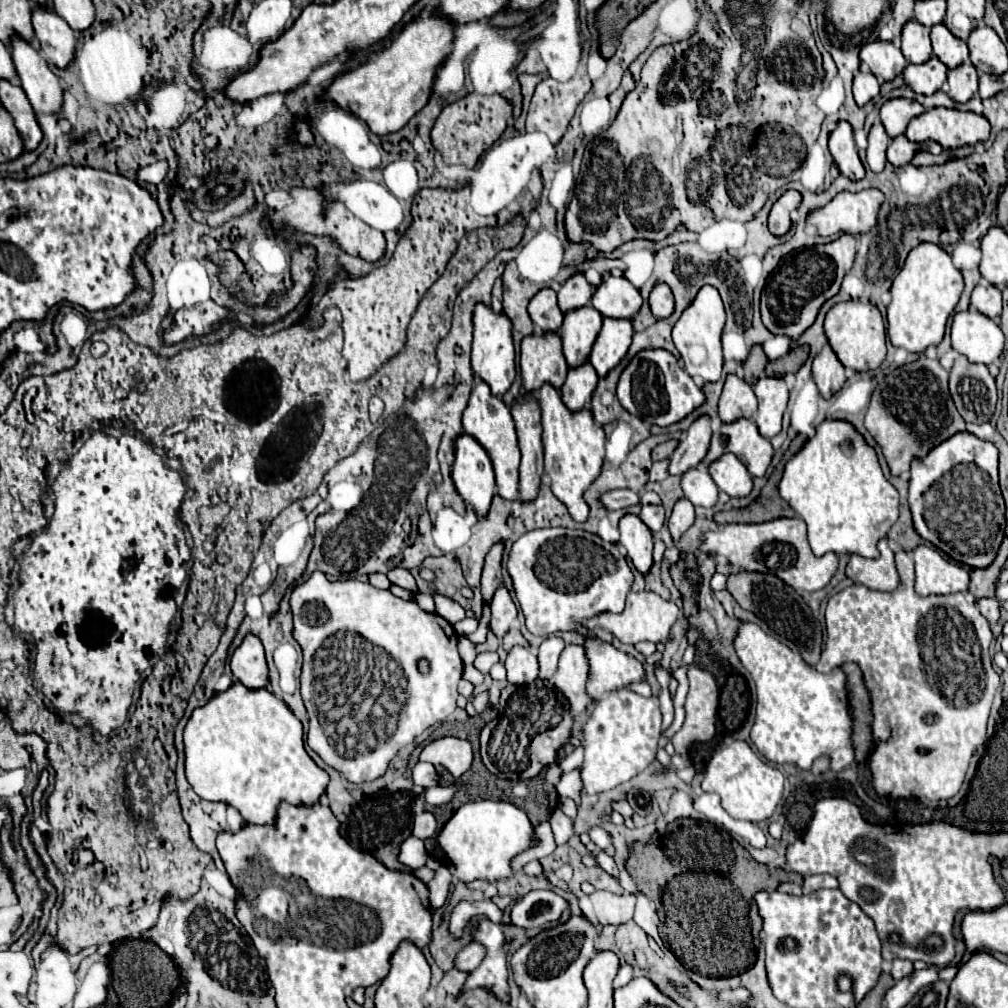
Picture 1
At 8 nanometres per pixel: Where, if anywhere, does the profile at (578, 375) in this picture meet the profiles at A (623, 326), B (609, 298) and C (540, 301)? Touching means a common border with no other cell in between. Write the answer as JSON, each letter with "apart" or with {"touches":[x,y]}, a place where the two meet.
{"A":{"touches":[594,368]},"B":"apart","C":"apart"}

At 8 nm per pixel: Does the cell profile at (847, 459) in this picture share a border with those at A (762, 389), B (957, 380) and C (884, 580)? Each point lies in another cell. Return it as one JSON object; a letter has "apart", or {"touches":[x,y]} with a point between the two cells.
{"A":"apart","B":"apart","C":{"touches":[870,557]}}

